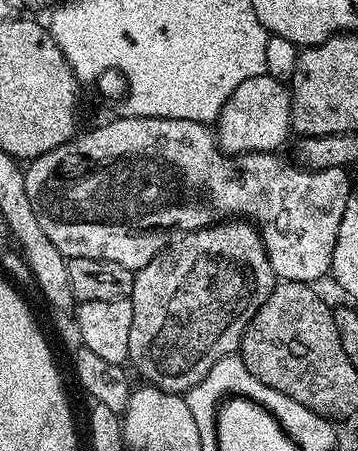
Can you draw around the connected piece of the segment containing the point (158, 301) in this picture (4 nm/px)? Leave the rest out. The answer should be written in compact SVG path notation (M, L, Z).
M244 219L222 221L216 225L209 225L206 229L196 229L190 233L180 234L176 239L170 240L169 244L155 255L155 259L151 259L151 263L147 263L143 268L134 272L133 293L127 299L133 305L129 361L131 365L137 368L137 373L141 376L140 380L168 393L188 394L189 390L195 388L205 378L207 371L211 371L211 367L215 367L215 363L219 363L219 359L232 357L240 350L241 336L247 327L247 323L251 323L255 311L259 311L259 307L265 302L267 295L271 295L274 284L273 268L265 254L261 235L250 222Z

